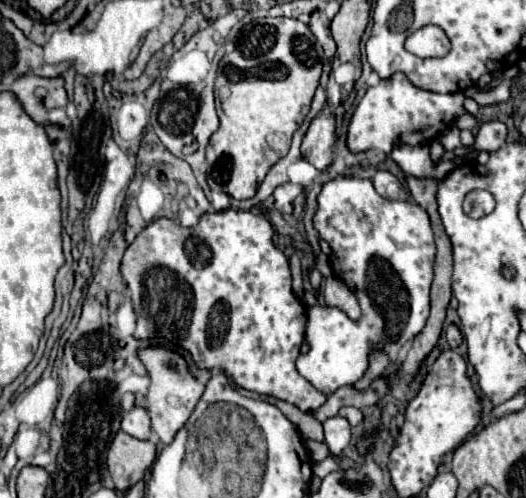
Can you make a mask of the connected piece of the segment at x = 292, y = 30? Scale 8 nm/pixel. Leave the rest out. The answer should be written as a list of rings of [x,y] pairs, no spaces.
[[[268,16],[252,20],[240,30],[238,40],[218,64],[216,112],[220,118],[220,128],[212,134],[206,148],[206,160],[210,164],[208,186],[214,192],[228,192],[236,200],[246,200],[256,194],[266,172],[290,150],[292,134],[298,130],[310,110],[320,74],[322,62],[314,48],[314,36],[304,22],[286,16]]]

